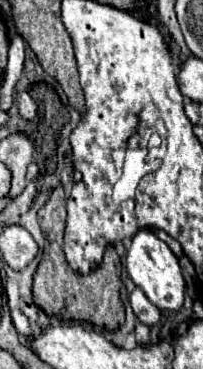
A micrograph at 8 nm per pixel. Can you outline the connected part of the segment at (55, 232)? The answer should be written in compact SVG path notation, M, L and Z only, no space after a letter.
M63 189L59 195L51 195L45 207L39 209L39 225L45 235L45 249L43 259L37 267L33 277L33 303L41 307L47 315L55 315L63 321L89 321L97 327L107 331L117 331L119 325L125 321L125 309L119 299L121 289L121 261L113 247L107 247L103 263L99 269L91 271L89 275L79 275L71 271L63 255L63 231L65 231L65 195Z

